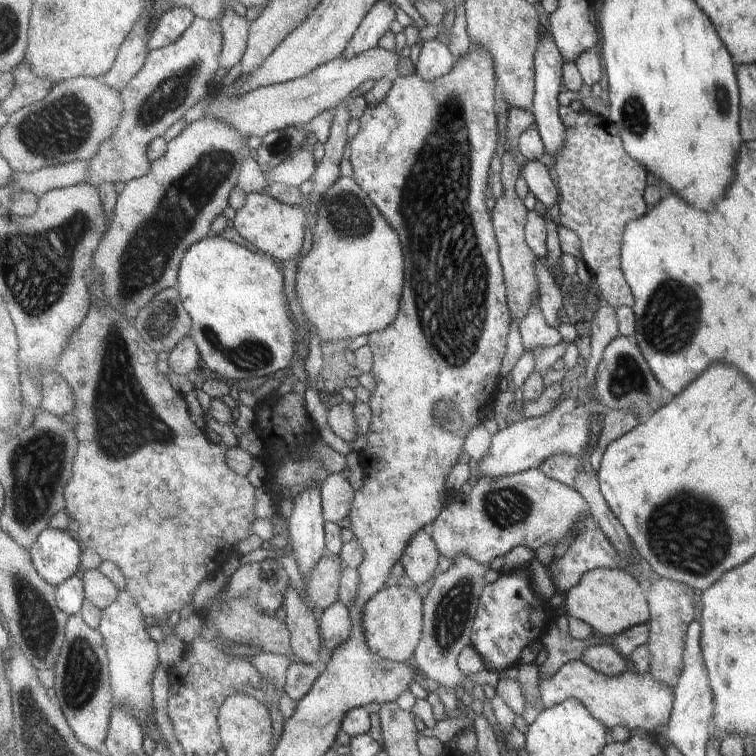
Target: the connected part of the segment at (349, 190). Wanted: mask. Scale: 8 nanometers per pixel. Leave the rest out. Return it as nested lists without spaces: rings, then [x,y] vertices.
[[[340,176],[320,196],[318,218],[312,226],[312,248],[298,261],[295,281],[297,302],[302,308],[309,330],[315,332],[321,342],[349,338],[353,340],[363,334],[369,336],[385,330],[398,317],[405,288],[405,264],[399,236],[383,220],[367,191],[355,182],[354,177]]]

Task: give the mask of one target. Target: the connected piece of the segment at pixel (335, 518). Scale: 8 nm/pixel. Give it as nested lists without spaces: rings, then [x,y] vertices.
[[[333,473],[323,482],[322,507],[327,521],[339,524],[352,513],[356,490],[340,473]]]

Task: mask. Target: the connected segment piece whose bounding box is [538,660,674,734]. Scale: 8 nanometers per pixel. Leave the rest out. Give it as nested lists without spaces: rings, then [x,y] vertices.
[[[582,660],[568,662],[557,674],[540,679],[538,689],[541,698],[541,710],[538,712],[569,699],[579,699],[603,726],[610,729],[625,726],[649,734],[667,724],[674,702],[671,686],[659,683],[648,672],[634,674],[625,670],[619,676],[612,677],[601,674]]]

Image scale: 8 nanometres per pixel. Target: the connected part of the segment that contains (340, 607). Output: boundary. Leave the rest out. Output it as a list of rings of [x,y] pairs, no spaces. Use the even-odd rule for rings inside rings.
[[[338,600],[334,605],[326,608],[321,615],[320,625],[323,627],[323,638],[329,652],[344,645],[351,636],[353,621],[350,610]]]

